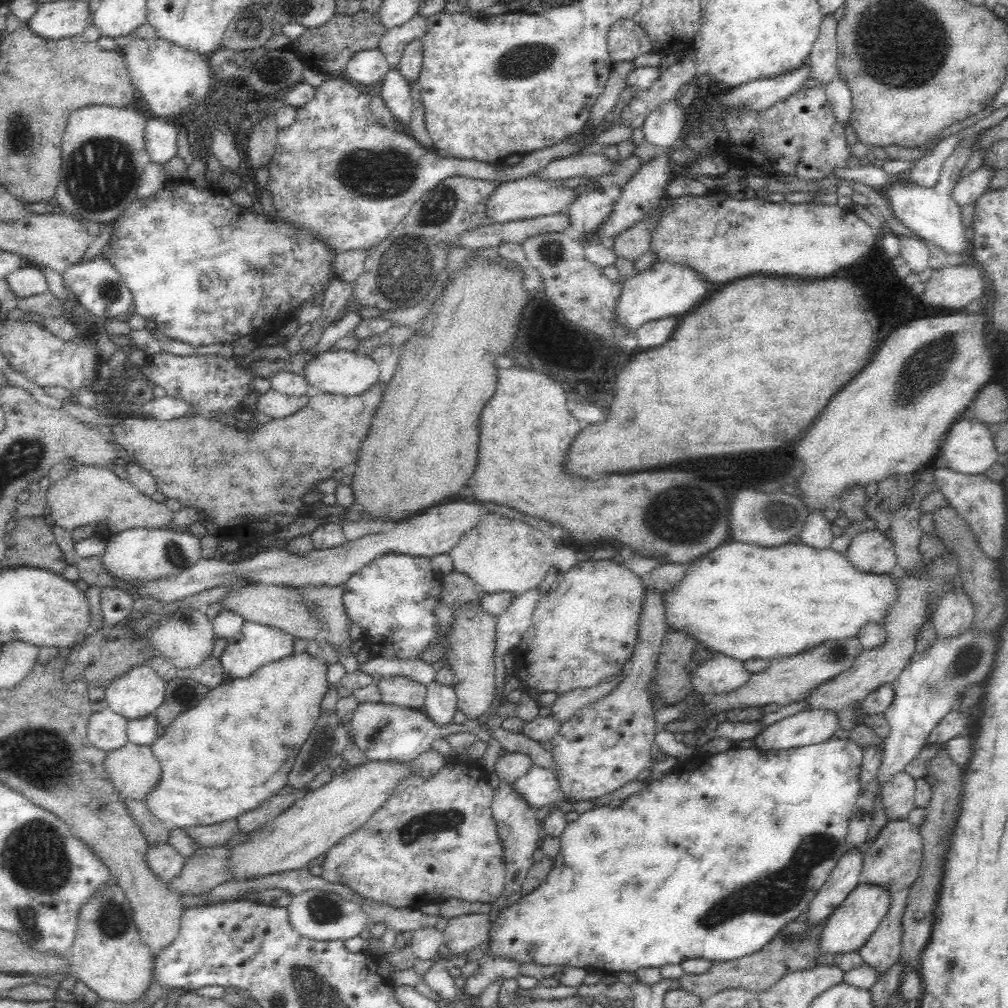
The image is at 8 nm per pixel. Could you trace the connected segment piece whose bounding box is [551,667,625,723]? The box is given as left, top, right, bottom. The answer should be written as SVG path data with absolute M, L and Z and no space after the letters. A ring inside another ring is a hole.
M624 667L620 668L618 675L606 678L602 683L596 684L595 687L576 688L563 694L558 694L557 699L551 704L551 716L560 721L567 721L572 718L585 705L595 703L600 697L606 696L612 692L613 688L621 683L625 677Z

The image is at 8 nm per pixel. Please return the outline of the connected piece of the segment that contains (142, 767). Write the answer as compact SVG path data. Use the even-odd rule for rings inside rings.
M128 743L121 748L107 753L106 759L103 761L104 768L107 768L108 782L112 782L114 787L128 800L143 800L149 795L151 791L159 784L161 778L161 765L159 761L153 756L150 745L136 745Z

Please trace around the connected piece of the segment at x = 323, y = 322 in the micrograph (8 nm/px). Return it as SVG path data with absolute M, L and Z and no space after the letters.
M332 280L328 284L328 292L325 292L322 298L322 312L316 320L313 320L312 329L302 338L300 344L304 351L313 348L318 343L322 332L334 321L338 312L344 308L344 305L350 300L354 291L353 283L344 283L340 280Z

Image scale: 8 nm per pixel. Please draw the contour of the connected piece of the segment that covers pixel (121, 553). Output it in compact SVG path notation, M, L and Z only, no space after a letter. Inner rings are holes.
M131 528L105 538L105 550L99 557L104 570L115 579L129 583L148 584L150 581L176 576L201 559L200 539L190 533L172 529Z

